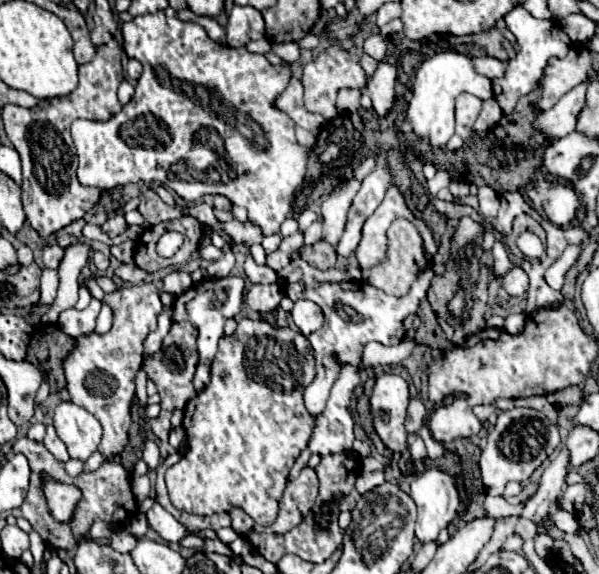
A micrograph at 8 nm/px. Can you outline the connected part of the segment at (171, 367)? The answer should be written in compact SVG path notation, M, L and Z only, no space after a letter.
M176 322L176 324L172 324L168 336L162 342L162 350L152 354L152 356L148 356L146 362L144 362L144 372L156 384L158 394L162 398L162 402L160 402L160 406L162 406L160 416L150 420L152 432L162 442L168 440L168 432L172 428L170 426L172 410L176 406L184 406L188 400L192 400L196 396L196 390L194 390L194 384L192 384L192 378L194 378L194 372L196 372L196 364L198 364L198 350L196 350L196 344L194 344L194 328L190 328L190 322Z

